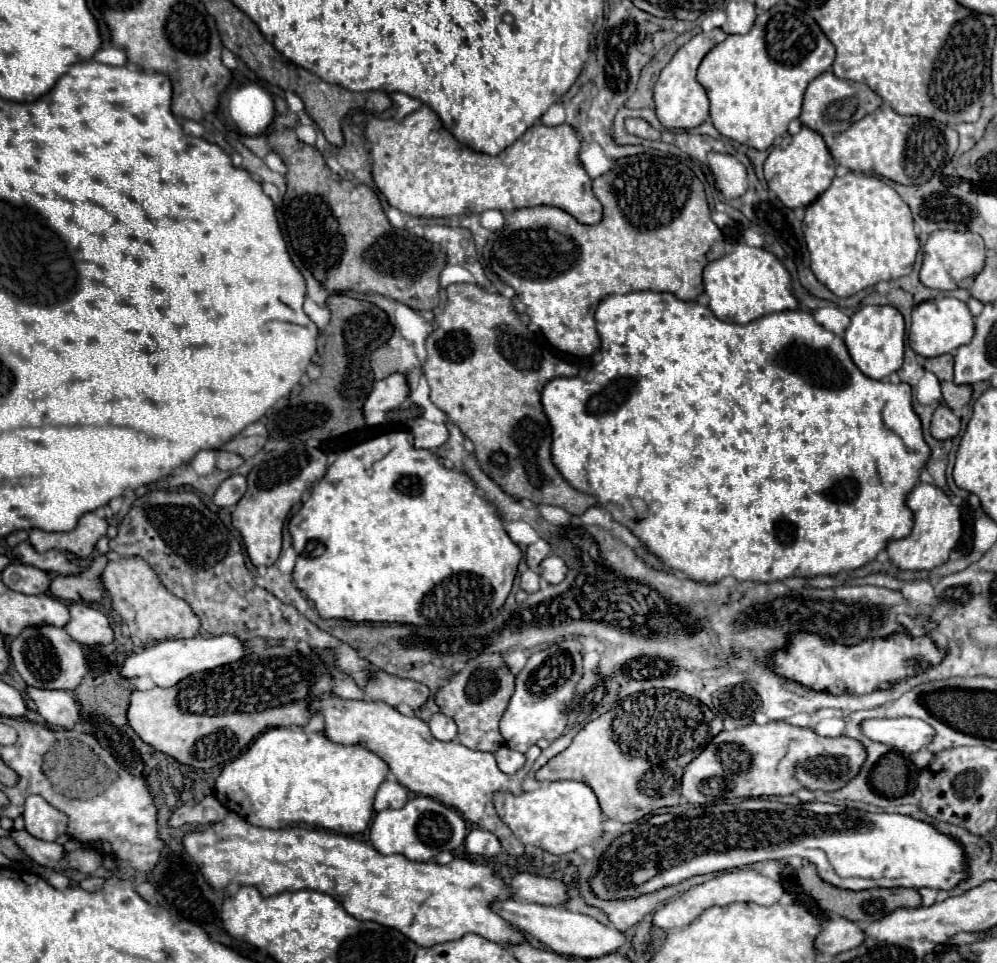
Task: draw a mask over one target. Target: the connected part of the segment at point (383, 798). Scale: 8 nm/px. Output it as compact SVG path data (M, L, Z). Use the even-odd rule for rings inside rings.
M387 778L379 786L379 790L373 798L373 808L375 808L375 812L379 812L381 808L401 808L401 804L405 804L405 800L407 800L407 790L401 784L397 784L395 780Z

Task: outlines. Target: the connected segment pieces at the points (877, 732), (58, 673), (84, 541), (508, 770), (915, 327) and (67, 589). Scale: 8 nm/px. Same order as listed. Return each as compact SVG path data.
M869 718L861 722L861 732L905 756L921 750L933 738L933 728L917 718Z
M43 624L43 626L29 626L25 628L19 636L15 636L9 644L9 656L13 660L15 670L19 672L19 676L25 680L25 684L35 686L35 688L51 688L51 690L73 690L77 688L77 684L81 684L81 676L85 676L85 656L81 650L81 644L75 642L65 628L59 626L51 626L51 624Z
M87 512L79 518L77 526L71 532L43 532L43 530L29 530L29 542L37 552L45 552L49 548L73 552L81 558L89 556L95 548L95 542L105 536L107 520L97 516L95 512Z
M501 746L495 752L495 758L497 758L499 770L503 770L505 774L515 774L525 764L525 756L521 752L515 752L515 750L507 748L507 746Z
M941 298L941 300L931 300L923 302L913 310L911 318L911 328L909 328L909 346L913 348L915 354L923 358L935 358L941 354L949 354L957 350L963 344L969 344L973 338L973 316L967 308L965 302L957 298Z
M97 554L93 564L81 576L51 576L49 592L65 602L101 602L101 572L107 564L105 554Z

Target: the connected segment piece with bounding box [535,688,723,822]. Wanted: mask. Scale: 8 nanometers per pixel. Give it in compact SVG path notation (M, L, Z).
M653 688L645 692L631 694L617 702L609 712L585 724L569 748L551 758L545 766L537 770L537 780L577 780L587 784L599 802L599 808L605 818L619 822L637 822L643 816L649 816L653 810L663 806L677 806L681 802L681 772L685 766L703 752L705 744L713 740L723 730L723 718L713 714L705 704L697 698L665 690Z

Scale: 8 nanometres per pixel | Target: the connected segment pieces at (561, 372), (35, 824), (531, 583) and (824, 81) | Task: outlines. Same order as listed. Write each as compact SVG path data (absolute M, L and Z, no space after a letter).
M451 284L451 286L445 288L445 292L447 292L445 308L441 310L441 314L435 316L435 330L433 330L433 332L427 336L427 340L425 340L427 358L425 358L425 364L423 364L423 374L425 374L425 378L427 378L427 382L429 382L429 388L431 388L431 394L429 394L431 402L433 402L439 410L443 410L453 424L459 426L459 430L465 434L465 438L469 438L469 440L473 442L473 446L475 446L475 456L477 456L477 460L479 460L481 470L483 470L491 480L495 480L495 482L501 486L503 492L507 492L507 494L513 496L513 498L519 498L519 496L529 498L529 500L531 500L533 504L537 504L537 506L539 506L539 504L551 504L551 506L559 506L559 508L567 510L567 512L573 514L573 516L581 516L581 512L585 512L585 508L595 506L597 502L595 502L589 494L583 494L583 492L575 490L575 488L573 488L569 482L565 482L565 480L561 478L561 474L555 470L555 466L553 466L553 462L551 462L551 426L549 426L549 420L545 418L545 412L543 412L543 406L541 406L541 390L543 390L543 386L545 386L549 380L559 378L559 376L577 376L577 368L575 368L573 364L557 358L557 356L551 352L549 342L547 342L539 332L537 332L537 334L531 334L531 332L527 330L527 326L525 326L525 324L519 320L519 316L513 312L513 302L511 302L509 298L505 298L505 296L501 296L501 294L485 292L485 290L483 290L481 286L477 286L477 284Z
M35 794L27 798L23 818L25 830L39 840L53 842L67 832L67 816Z
M527 570L521 574L521 588L527 592L527 594L533 594L539 590L539 574L533 572L533 570Z
M823 72L807 86L805 100L803 100L803 112L799 120L803 126L811 128L813 132L821 136L827 136L827 134L835 136L839 132L845 132L849 126L853 126L855 122L859 122L861 118L865 118L879 106L881 106L881 98L867 84L841 80L833 76L833 72Z

